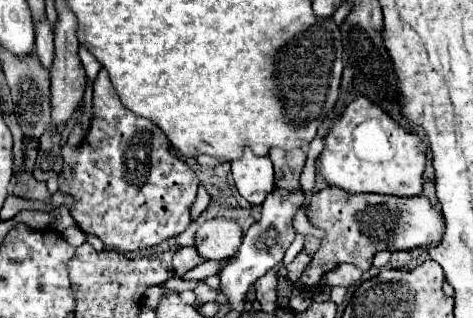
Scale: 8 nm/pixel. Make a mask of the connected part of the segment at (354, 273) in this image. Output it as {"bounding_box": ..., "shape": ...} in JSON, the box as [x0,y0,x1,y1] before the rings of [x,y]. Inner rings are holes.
{"bounding_box":[322,264,362,288],"shape":[[[340,264],[334,270],[330,270],[328,274],[324,274],[322,284],[328,284],[330,288],[334,288],[334,286],[348,288],[348,286],[356,284],[360,278],[362,278],[362,270],[358,266],[354,266],[354,264]]]}

